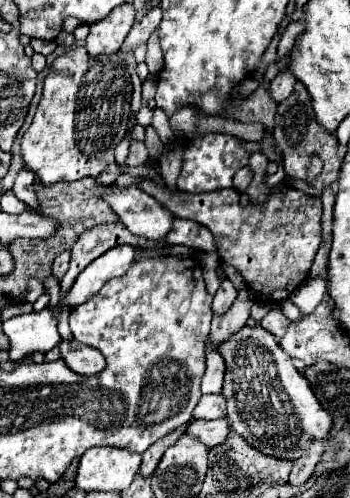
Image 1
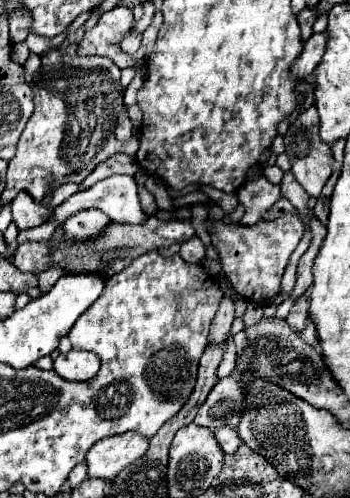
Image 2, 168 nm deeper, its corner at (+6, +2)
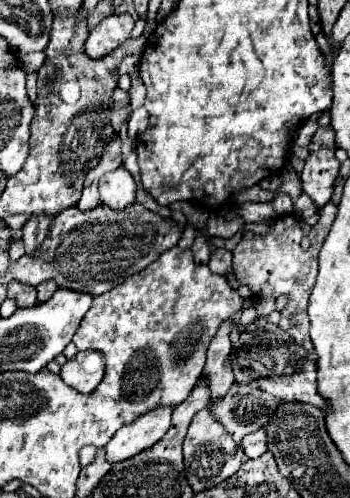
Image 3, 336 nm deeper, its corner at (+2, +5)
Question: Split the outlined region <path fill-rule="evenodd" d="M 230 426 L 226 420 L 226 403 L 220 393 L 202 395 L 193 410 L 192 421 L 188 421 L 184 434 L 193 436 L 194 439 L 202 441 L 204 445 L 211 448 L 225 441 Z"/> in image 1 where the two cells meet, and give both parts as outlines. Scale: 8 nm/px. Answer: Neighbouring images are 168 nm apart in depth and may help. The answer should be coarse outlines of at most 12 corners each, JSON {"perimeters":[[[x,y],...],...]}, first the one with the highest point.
{"perimeters":[[[220,393],[202,395],[193,410],[196,420],[226,418]],[[226,418],[188,421],[184,434],[211,448],[225,441]]]}

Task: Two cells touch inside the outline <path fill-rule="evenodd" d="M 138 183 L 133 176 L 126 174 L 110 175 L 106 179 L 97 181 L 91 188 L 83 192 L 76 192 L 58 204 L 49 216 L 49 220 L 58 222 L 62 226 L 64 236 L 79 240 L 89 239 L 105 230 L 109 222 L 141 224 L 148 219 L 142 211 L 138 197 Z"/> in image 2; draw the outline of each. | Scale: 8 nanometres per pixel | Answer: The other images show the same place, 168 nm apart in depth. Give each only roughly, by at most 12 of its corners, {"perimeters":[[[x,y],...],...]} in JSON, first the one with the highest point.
{"perimeters":[[[110,175],[58,204],[49,220],[65,223],[95,208],[112,223],[148,219],[133,176]],[[90,208],[62,223],[64,236],[79,240],[99,235],[109,217]]]}

